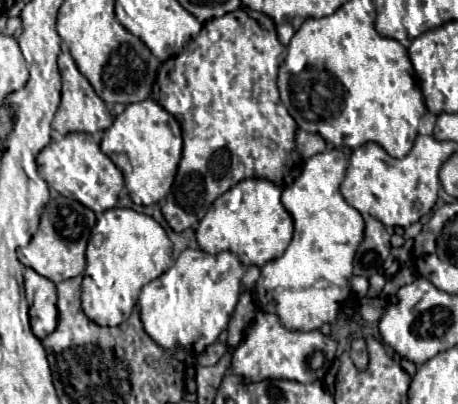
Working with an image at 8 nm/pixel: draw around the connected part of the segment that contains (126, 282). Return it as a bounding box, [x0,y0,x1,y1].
[82,208,172,326]

